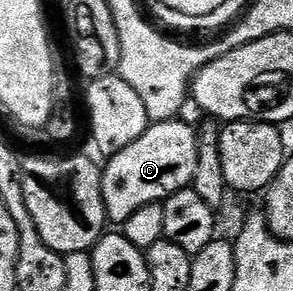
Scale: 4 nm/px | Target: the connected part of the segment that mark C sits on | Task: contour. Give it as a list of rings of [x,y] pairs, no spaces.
[[[184,119],[158,121],[149,124],[145,133],[130,147],[107,158],[100,174],[102,199],[108,212],[109,222],[122,223],[147,205],[158,205],[167,201],[170,195],[189,188],[198,167],[197,130],[192,129]]]

